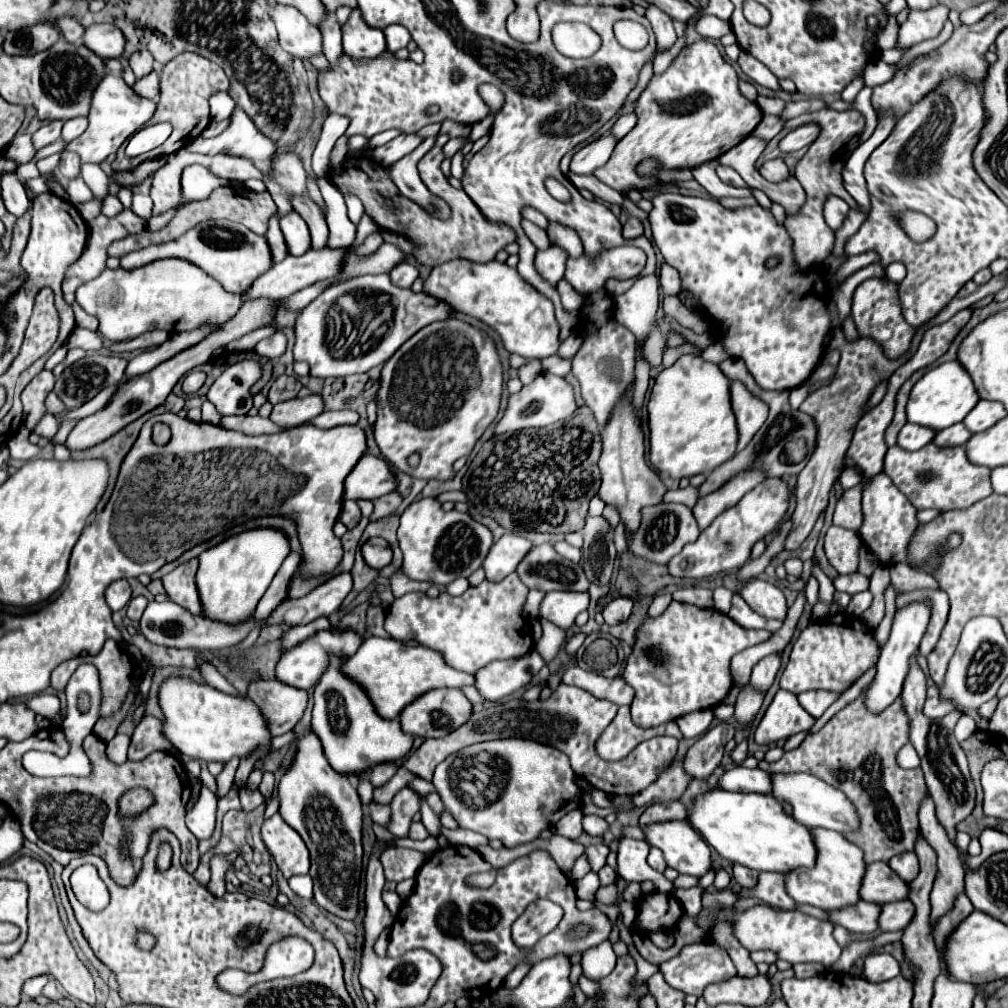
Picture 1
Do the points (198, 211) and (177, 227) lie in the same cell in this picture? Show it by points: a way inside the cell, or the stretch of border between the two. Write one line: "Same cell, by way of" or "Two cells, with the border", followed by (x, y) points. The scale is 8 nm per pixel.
Same cell, by way of (189, 224)

